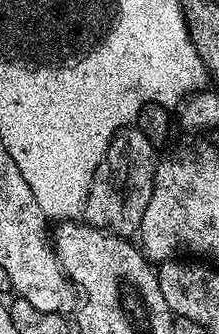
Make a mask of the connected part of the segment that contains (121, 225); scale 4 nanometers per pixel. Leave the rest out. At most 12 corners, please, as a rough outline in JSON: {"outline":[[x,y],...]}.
{"outline":[[122,128],[89,185],[87,226],[131,237],[153,197],[156,144]]}

